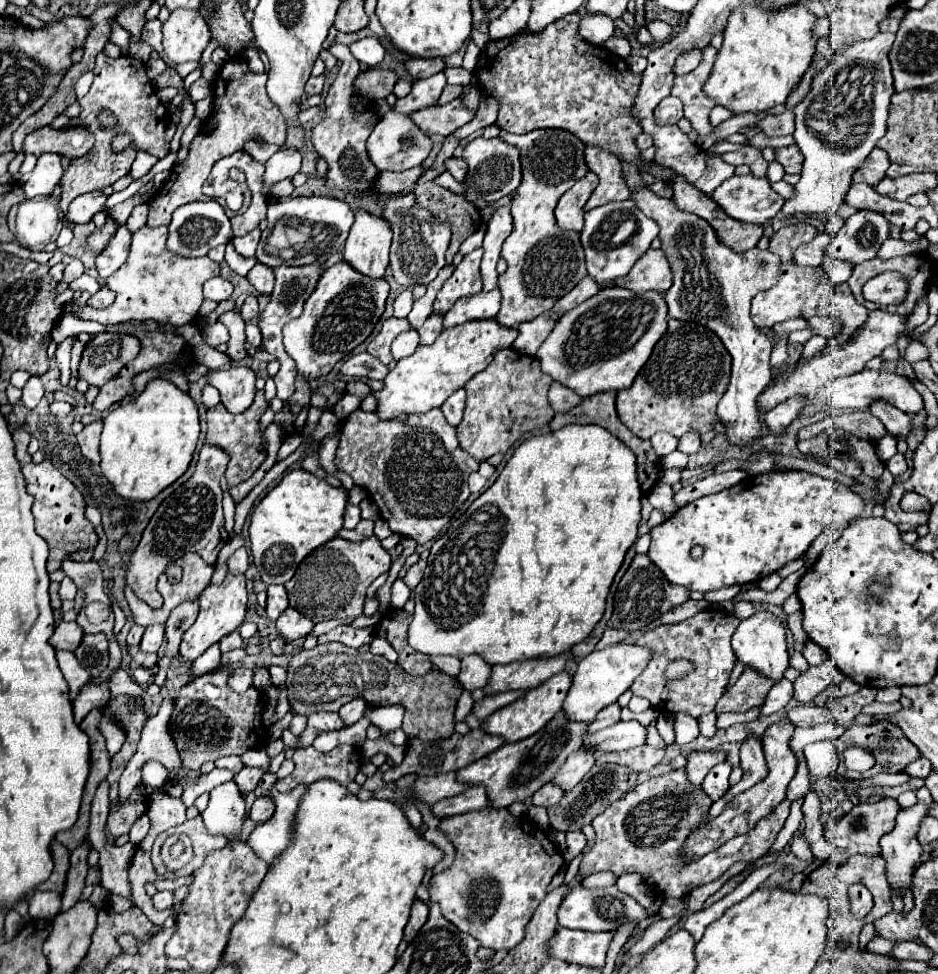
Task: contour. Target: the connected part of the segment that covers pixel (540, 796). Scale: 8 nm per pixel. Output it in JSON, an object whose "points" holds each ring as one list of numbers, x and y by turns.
{"points":[[545,783,539,791,535,791,535,795,531,797,531,805,541,805,541,807,551,807,555,803,559,803,559,799,563,797,563,789,553,785,553,783]]}

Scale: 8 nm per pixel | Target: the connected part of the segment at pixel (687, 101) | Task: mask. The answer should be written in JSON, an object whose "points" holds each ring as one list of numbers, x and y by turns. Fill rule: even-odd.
{"points":[[707,45,703,49,703,59,701,59,699,67,687,75,675,77,673,87,671,87,671,95,679,97,683,101,685,119,691,121,693,129,699,135,707,135,713,131,713,125,709,123,709,111,715,107,715,101,705,97,701,87,711,73,711,67,715,63,715,55,717,55,717,49]]}

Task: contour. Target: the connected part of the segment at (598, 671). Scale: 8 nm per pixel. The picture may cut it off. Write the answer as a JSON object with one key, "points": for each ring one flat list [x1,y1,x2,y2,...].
{"points":[[617,643,587,655,577,665,577,671,573,673,573,679,571,679,569,693,563,703,563,713,567,715,567,719,575,719,579,723,593,723,595,715,601,709,615,703,619,695,631,687,635,677,639,677,647,667,649,659,651,659,651,651,647,651,647,647,639,647,631,643]]}

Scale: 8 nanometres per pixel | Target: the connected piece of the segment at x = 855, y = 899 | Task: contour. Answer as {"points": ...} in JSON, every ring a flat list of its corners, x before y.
{"points":[[855,883,849,887,849,903,851,903,851,913,863,919,873,907,873,897,863,883]]}

